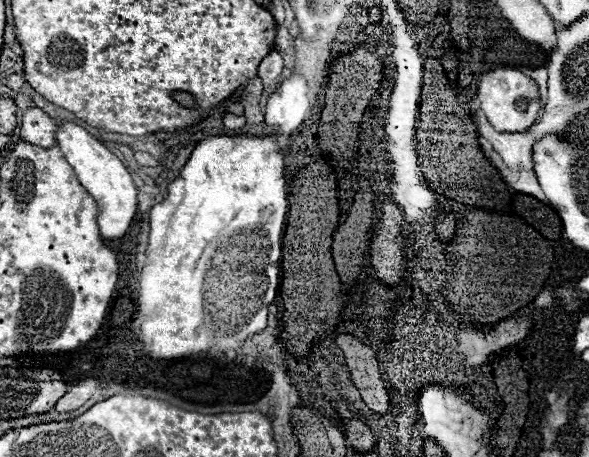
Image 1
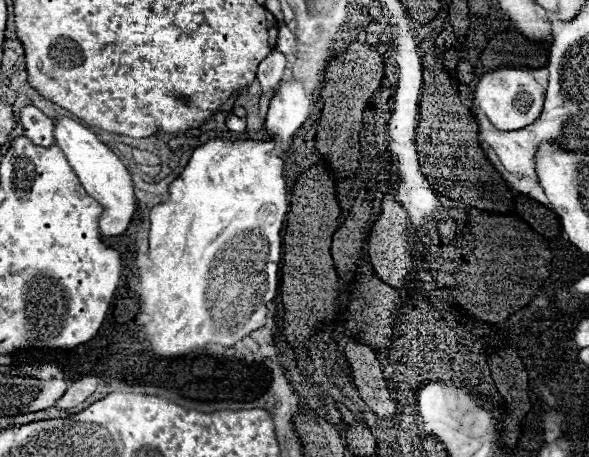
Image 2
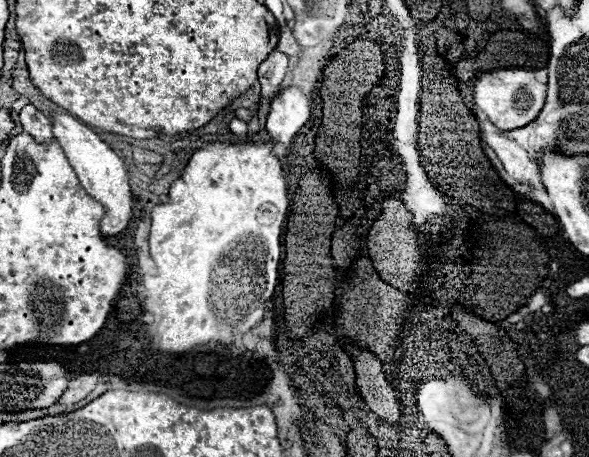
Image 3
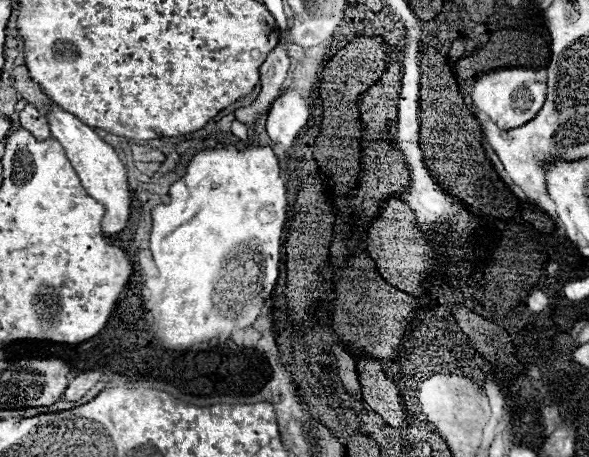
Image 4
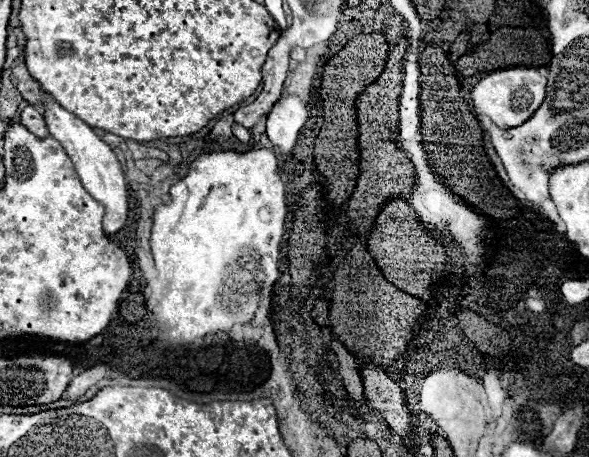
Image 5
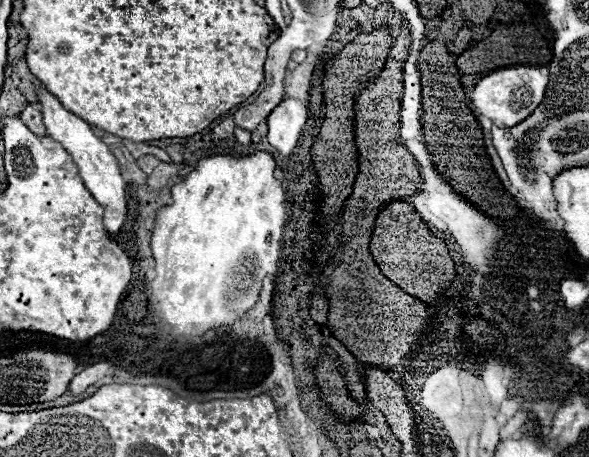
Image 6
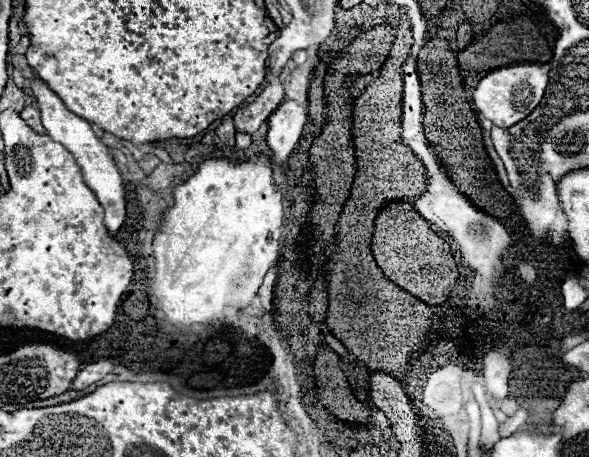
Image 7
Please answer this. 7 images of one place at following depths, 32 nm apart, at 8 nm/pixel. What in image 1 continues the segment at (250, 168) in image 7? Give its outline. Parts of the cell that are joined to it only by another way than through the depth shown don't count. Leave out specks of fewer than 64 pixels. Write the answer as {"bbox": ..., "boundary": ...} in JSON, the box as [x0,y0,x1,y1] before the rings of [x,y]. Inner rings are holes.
{"bbox":[138,136,288,358],"boundary":[[[210,136],[202,140],[186,166],[182,168],[180,176],[168,186],[168,198],[162,204],[156,204],[150,210],[150,242],[148,242],[148,264],[140,272],[140,298],[138,298],[138,310],[142,316],[150,318],[142,324],[142,342],[146,346],[146,352],[152,358],[180,358],[190,356],[198,352],[212,352],[218,350],[220,354],[226,354],[228,350],[236,350],[248,336],[260,332],[266,328],[266,316],[268,316],[268,304],[272,304],[280,280],[280,256],[282,256],[282,230],[284,220],[288,214],[288,192],[286,192],[286,180],[284,180],[284,156],[276,152],[276,136],[248,136],[248,138],[228,138],[228,136]]]}

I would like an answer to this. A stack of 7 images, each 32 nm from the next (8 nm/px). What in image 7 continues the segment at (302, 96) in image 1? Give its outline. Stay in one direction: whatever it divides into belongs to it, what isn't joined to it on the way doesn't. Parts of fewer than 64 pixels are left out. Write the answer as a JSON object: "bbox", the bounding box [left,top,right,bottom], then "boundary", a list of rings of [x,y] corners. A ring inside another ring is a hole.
{"bbox":[268,100,308,164],"boundary":[[[286,100],[282,102],[268,118],[268,148],[272,150],[270,160],[274,164],[286,160],[290,156],[290,152],[296,148],[300,136],[302,136],[302,128],[308,120],[306,108],[300,106],[294,100]]]}

